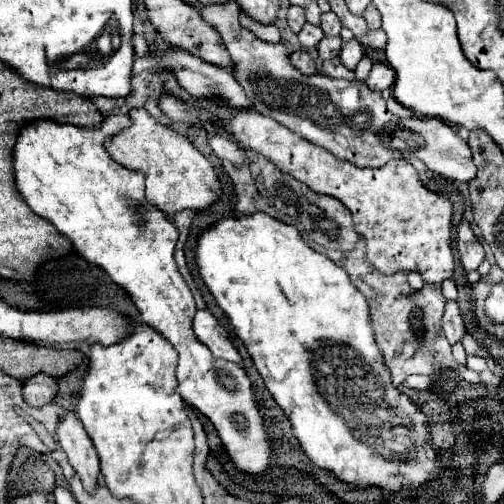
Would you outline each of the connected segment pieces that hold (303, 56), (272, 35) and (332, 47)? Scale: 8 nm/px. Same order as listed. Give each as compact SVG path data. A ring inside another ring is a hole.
M305 49L295 51L295 53L291 55L291 63L293 63L303 75L317 75L317 73L319 73L317 65L313 63L313 59L309 57L309 53L307 53Z
M243 11L239 13L239 23L245 25L245 29L253 31L253 35L257 35L259 39L263 41L269 41L269 43L279 43L279 29L275 25L259 25L255 21L251 21Z
M323 37L317 45L317 51L319 51L319 59L323 61L337 57L341 51L341 37Z

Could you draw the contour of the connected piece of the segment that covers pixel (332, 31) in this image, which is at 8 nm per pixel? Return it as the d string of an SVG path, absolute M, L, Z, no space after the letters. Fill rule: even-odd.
M333 11L323 13L323 15L321 15L321 29L323 29L325 35L339 35L339 31L341 31L341 21L339 21L339 17L337 17Z

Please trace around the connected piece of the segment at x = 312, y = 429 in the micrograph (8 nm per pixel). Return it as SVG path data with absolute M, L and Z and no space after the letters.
M253 213L241 219L223 219L219 221L215 227L207 229L201 233L199 241L197 241L197 249L195 249L195 257L197 257L197 265L199 265L199 273L203 277L203 281L207 283L209 291L213 293L217 305L225 311L225 315L229 317L231 325L235 327L237 337L245 343L259 375L263 377L265 387L269 389L269 393L273 395L273 399L277 401L277 405L283 409L283 413L289 417L291 421L291 429L303 449L303 453L307 453L307 457L311 459L313 465L333 473L333 477L337 477L337 481L343 481L345 485L349 485L351 489L359 487L359 489L385 489L391 493L401 493L401 491L415 491L417 487L429 483L431 479L441 479L445 473L445 467L437 461L437 451L431 443L431 433L429 433L429 417L401 391L397 391L397 387L393 387L391 383L391 375L383 363L383 353L377 349L375 343L375 333L369 321L369 305L367 299L363 297L363 293L349 281L349 275L343 267L335 265L329 257L325 257L323 253L313 251L303 239L301 233L291 227L285 225L273 217L269 217L267 213Z

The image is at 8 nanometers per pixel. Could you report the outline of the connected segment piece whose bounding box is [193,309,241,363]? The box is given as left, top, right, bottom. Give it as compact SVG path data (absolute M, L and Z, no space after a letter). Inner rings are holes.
M207 309L197 311L195 321L193 321L193 331L195 331L197 339L211 349L213 357L233 361L233 363L241 363L239 351L233 347L225 329L219 325L219 321Z

